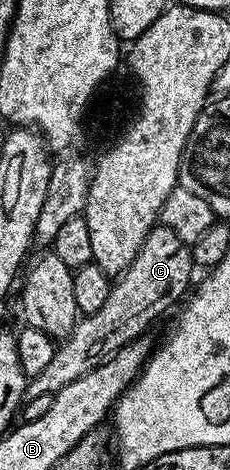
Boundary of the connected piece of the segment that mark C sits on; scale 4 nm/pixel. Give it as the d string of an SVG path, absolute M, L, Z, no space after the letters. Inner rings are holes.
M161 224L153 226L140 252L136 252L136 260L132 260L124 273L113 279L108 300L104 300L100 312L79 317L72 333L61 339L46 369L29 379L27 399L45 394L54 395L78 377L92 372L130 341L145 335L154 318L160 317L173 302L178 304L183 301L184 295L191 289L190 277L194 273L196 267L190 255L190 246L180 240L180 236L172 232L172 228Z

